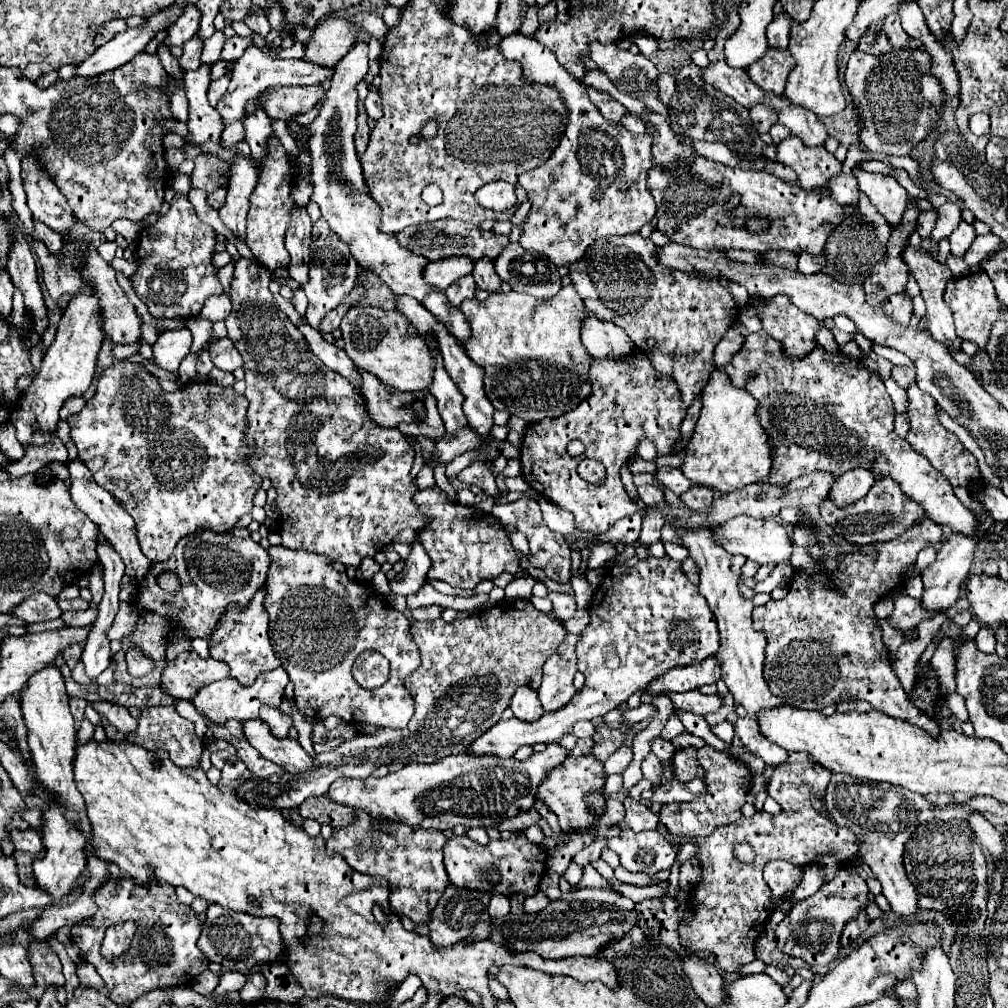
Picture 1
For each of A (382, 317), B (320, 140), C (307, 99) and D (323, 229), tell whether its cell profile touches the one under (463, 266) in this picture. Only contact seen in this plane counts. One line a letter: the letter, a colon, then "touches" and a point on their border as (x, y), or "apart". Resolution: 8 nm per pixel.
A: apart
B: touches (425, 279)
C: apart
D: apart

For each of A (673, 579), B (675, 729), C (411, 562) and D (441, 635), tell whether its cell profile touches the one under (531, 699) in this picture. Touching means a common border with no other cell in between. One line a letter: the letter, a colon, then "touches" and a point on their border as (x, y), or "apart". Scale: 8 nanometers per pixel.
A: touches (528, 721)
B: apart
C: apart
D: touches (517, 689)

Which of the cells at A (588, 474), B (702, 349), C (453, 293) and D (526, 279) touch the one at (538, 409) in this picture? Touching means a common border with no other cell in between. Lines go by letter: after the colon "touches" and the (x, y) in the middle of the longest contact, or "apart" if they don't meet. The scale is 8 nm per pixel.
A: apart
B: touches (580, 297)
C: touches (465, 300)
D: touches (534, 296)

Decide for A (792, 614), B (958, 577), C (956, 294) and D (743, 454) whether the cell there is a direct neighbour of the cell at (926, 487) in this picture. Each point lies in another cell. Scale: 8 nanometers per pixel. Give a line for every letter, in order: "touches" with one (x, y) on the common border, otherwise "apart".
A: touches (932, 520)
B: touches (965, 536)
C: apart
D: touches (755, 407)

